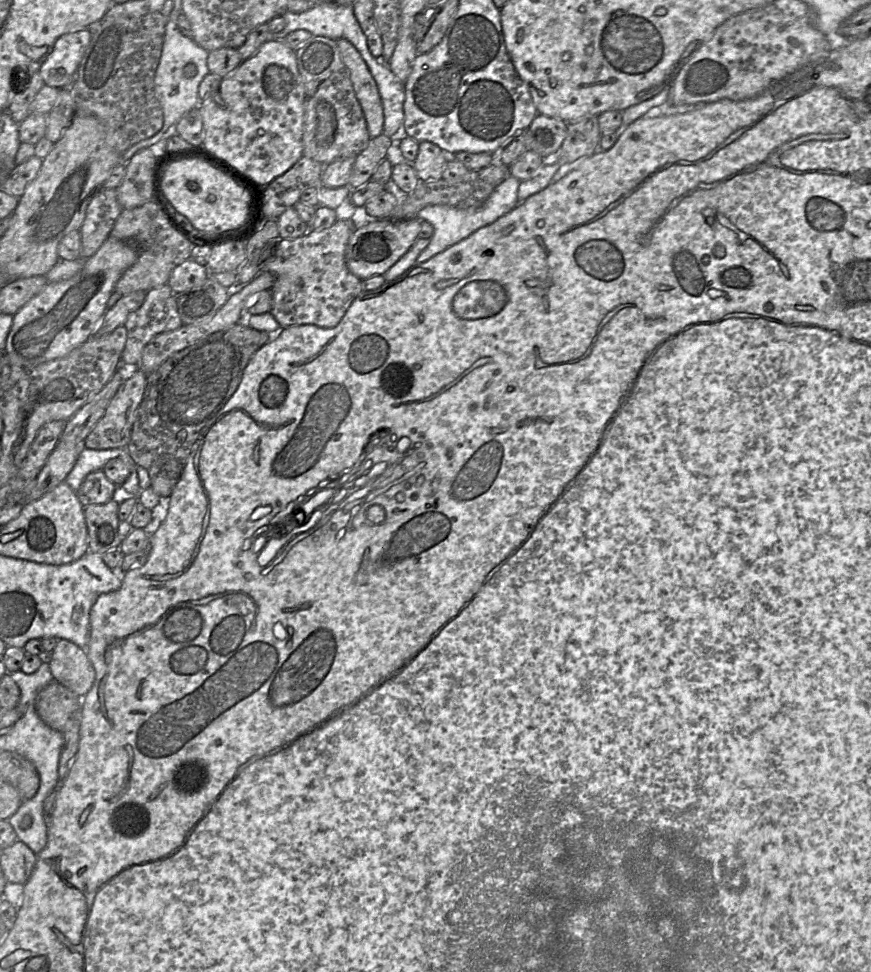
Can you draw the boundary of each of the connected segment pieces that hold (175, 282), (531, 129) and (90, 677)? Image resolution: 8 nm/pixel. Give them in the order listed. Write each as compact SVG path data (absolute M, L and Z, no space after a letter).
M189 258L172 270L167 284L175 294L181 294L201 287L208 277L210 271L206 265Z
M537 114L526 129L528 150L546 157L556 152L567 136L567 124L559 119Z
M58 639L51 654L49 665L54 680L82 699L95 680L95 670L87 650L67 639Z

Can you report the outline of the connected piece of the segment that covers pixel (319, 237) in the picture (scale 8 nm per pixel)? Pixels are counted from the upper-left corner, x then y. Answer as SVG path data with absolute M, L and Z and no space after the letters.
M359 215L350 219L337 220L332 226L322 230L309 230L295 239L280 239L270 255L261 265L261 271L273 274L275 281L271 288L272 308L270 313L281 327L313 324L323 328L333 328L341 321L350 305L363 291L362 280L347 267L345 254L348 242L359 228Z

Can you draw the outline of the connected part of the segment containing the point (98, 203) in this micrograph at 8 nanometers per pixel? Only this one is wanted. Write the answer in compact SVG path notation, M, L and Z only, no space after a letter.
M101 188L90 200L84 222L80 228L80 259L93 256L110 232L122 212L117 199L117 189Z

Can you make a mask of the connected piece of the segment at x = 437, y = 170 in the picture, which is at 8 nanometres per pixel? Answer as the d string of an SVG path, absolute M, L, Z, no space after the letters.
M422 141L412 165L420 181L439 180L442 179L448 161L452 159L455 159L455 154L441 149L432 142Z

